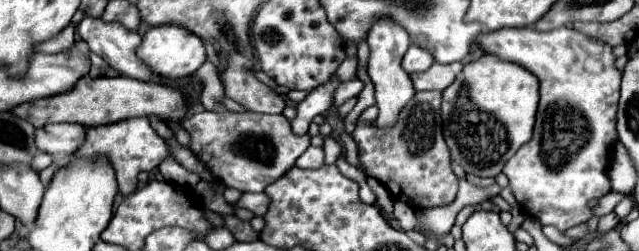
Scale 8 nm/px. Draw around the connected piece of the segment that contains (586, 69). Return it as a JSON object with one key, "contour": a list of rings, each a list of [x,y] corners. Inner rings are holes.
{"contour":[[[529,27],[521,29],[501,29],[477,37],[477,43],[485,53],[493,53],[505,61],[513,61],[537,75],[541,85],[541,103],[537,111],[533,139],[525,143],[503,167],[509,179],[509,187],[525,215],[535,217],[541,225],[553,225],[565,231],[573,225],[585,223],[591,217],[589,201],[599,199],[611,191],[611,181],[607,175],[609,151],[617,143],[615,113],[619,101],[621,71],[615,65],[615,55],[609,45],[587,37],[575,29],[561,27],[547,33],[539,33]]]}

